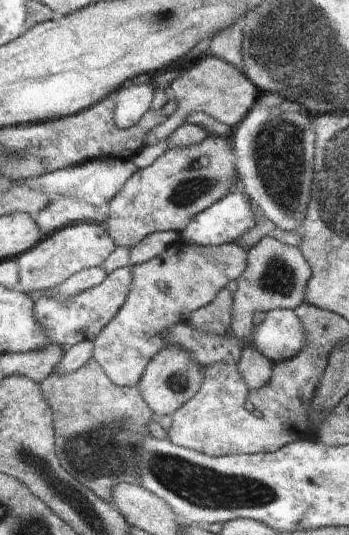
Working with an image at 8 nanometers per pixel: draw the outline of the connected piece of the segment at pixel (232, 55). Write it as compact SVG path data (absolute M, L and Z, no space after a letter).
M241 24L217 31L211 39L209 53L243 71L243 35Z

